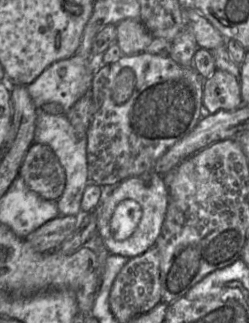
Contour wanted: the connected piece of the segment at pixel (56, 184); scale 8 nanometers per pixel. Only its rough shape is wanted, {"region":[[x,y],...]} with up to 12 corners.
{"region":[[33,143],[19,175],[58,201],[66,173],[52,149]]}

